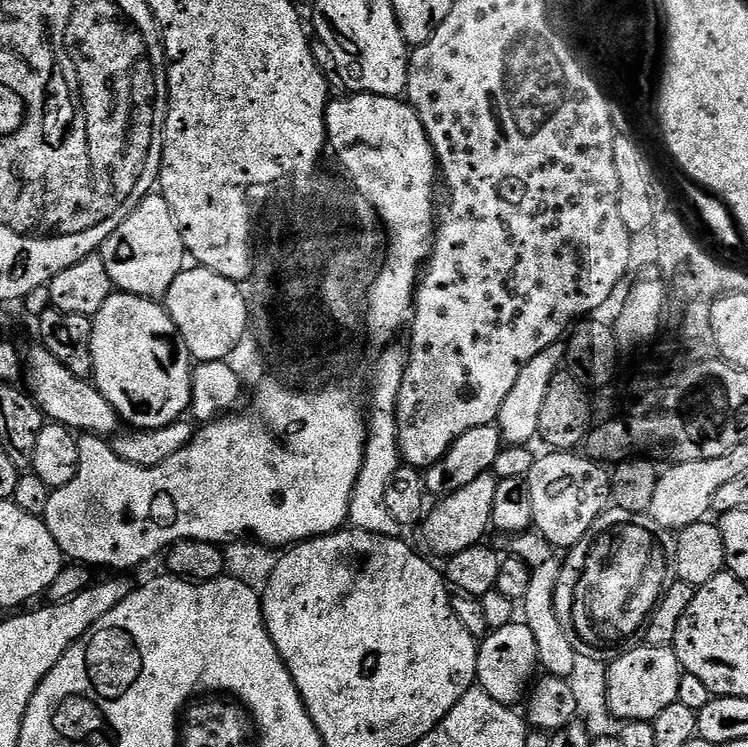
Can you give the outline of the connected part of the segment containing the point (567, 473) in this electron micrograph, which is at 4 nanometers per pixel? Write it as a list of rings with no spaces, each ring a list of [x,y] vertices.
[[[552,450],[547,454],[549,456],[541,455],[536,459],[526,477],[530,502],[534,506],[532,522],[535,531],[544,536],[553,548],[567,550],[574,547],[586,534],[586,530],[590,530],[590,526],[594,526],[594,522],[606,511],[610,500],[610,472],[597,461],[589,460],[587,455],[575,451]]]

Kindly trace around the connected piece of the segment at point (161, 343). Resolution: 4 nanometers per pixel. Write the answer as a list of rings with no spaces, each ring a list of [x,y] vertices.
[[[119,290],[113,291],[112,296],[106,298],[106,302],[102,302],[102,310],[98,310],[98,314],[92,317],[90,350],[92,351],[91,379],[94,381],[96,389],[102,394],[102,398],[106,398],[106,402],[110,402],[112,409],[119,414],[121,421],[125,425],[128,424],[127,427],[129,429],[149,432],[155,428],[170,426],[175,420],[185,419],[186,413],[192,406],[192,370],[194,361],[188,354],[188,347],[178,330],[178,326],[174,326],[168,309],[164,307],[163,303],[157,302],[155,299],[147,296],[135,296],[129,292],[121,292]]]

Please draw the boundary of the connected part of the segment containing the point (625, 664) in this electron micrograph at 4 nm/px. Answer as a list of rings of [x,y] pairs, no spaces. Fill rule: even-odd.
[[[645,643],[641,648],[635,646],[621,651],[617,660],[611,661],[607,665],[608,673],[604,676],[604,704],[608,707],[608,712],[612,716],[617,716],[617,721],[627,722],[629,720],[646,720],[651,722],[666,710],[666,706],[678,701],[678,682],[682,675],[682,669],[676,651],[670,646],[650,646]]]

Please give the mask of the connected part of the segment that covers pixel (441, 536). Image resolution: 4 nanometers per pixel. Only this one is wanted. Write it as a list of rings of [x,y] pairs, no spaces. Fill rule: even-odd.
[[[489,474],[470,482],[470,486],[462,486],[454,494],[435,501],[436,505],[427,509],[418,532],[424,539],[424,544],[433,552],[431,555],[451,558],[457,556],[462,550],[473,548],[481,543],[484,535],[492,528],[492,515],[494,514],[494,490],[498,481]],[[436,555],[436,556],[435,556]]]

